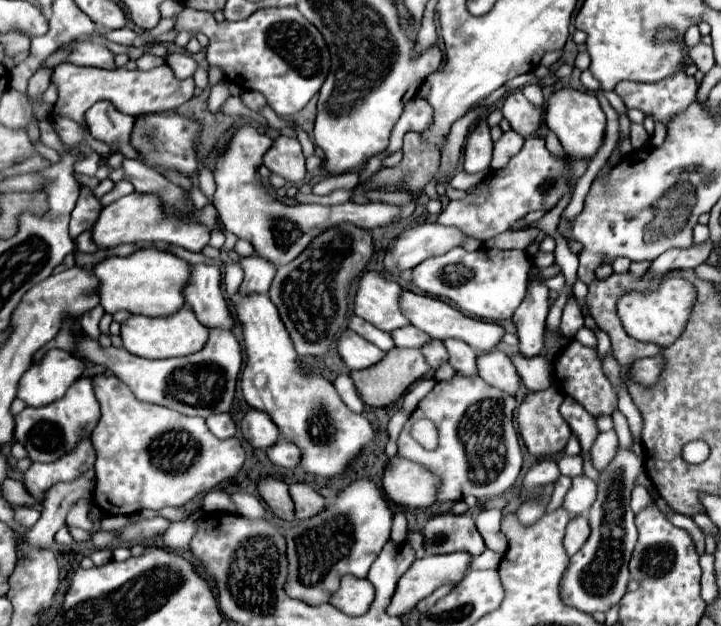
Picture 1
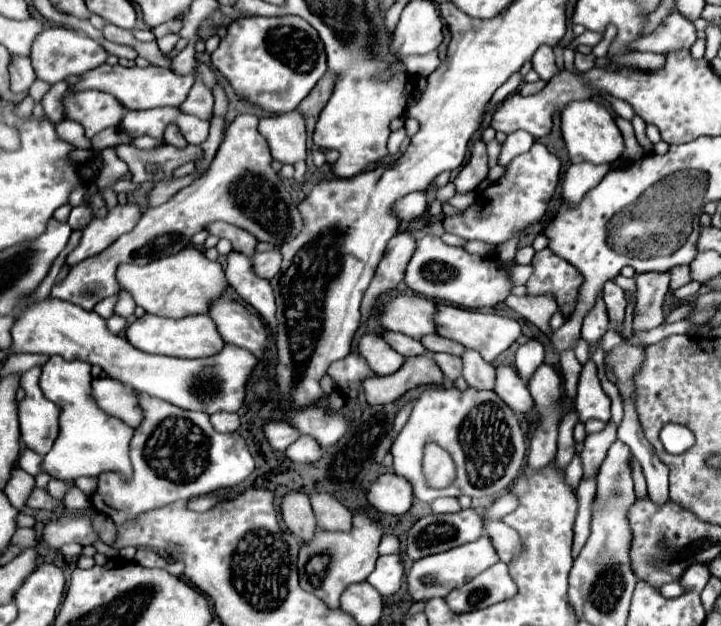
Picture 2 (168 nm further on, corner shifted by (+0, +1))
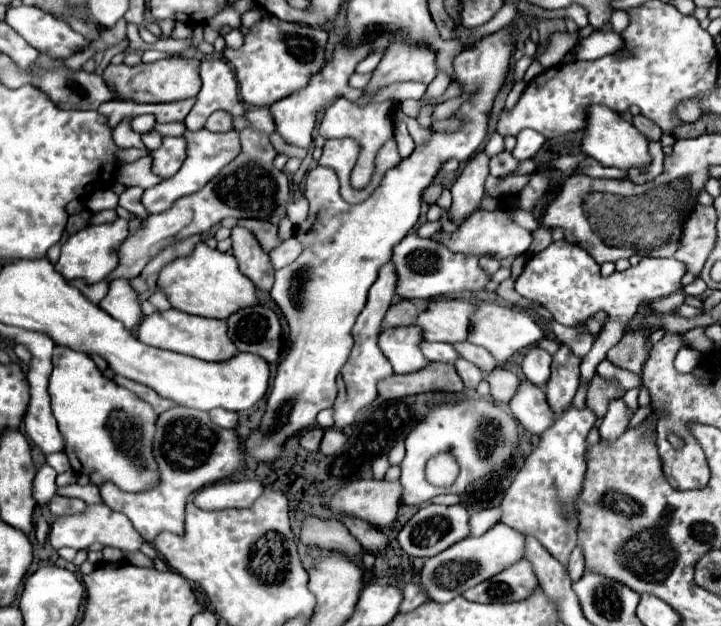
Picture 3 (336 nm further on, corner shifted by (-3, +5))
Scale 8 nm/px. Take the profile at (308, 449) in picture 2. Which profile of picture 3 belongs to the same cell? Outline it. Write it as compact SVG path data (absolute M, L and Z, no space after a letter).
M328 428L328 430L324 432L322 442L320 442L320 452L322 452L322 454L336 454L336 452L346 444L346 440L348 440L348 436L346 436L342 430L338 430L338 428Z

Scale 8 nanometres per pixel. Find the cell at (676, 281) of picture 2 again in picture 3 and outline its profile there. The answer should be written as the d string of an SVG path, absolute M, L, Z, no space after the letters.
M552 242L552 246L528 260L524 272L516 280L516 292L528 300L542 304L554 316L554 320L564 326L586 322L596 312L608 314L609 321L580 364L580 384L586 384L594 377L597 365L606 358L608 350L621 340L628 322L636 316L638 306L642 302L658 300L676 292L680 288L680 278L684 276L684 272L684 264L676 262L674 258L646 256L624 272L614 270L610 276L602 276L600 266L584 248L570 242Z

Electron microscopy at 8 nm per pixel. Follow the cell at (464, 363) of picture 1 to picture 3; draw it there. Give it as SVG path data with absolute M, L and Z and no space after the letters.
M496 368L492 374L486 376L486 380L490 382L492 398L502 404L508 404L520 386L518 376L512 374L510 370L504 370L504 368Z

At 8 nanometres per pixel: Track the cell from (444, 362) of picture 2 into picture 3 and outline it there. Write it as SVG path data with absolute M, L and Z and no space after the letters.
M464 358L456 360L456 364L454 364L454 366L456 366L456 370L458 370L460 378L464 380L464 386L466 386L466 388L470 388L470 390L474 390L474 388L484 380L482 370L480 370L478 366L474 366L472 362L464 360Z

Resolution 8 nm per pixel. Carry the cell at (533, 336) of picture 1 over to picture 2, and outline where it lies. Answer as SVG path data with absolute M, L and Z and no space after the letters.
M531 338L519 346L515 368L523 380L529 380L533 376L533 370L537 370L537 366L541 364L543 364L543 344L539 340Z

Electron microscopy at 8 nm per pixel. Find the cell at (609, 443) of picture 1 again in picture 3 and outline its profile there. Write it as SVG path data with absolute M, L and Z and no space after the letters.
M594 376L590 382L590 408L596 412L598 418L602 418L608 410L608 402L618 400L624 396L624 390L618 382L604 380L602 376Z

